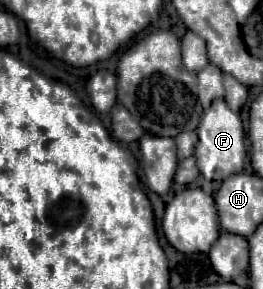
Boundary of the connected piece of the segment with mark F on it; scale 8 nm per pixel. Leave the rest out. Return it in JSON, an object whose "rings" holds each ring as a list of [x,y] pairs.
{"rings":[[[216,98],[212,106],[202,114],[200,126],[198,126],[198,144],[196,144],[196,162],[206,180],[222,182],[228,178],[228,174],[242,172],[244,158],[246,158],[246,146],[244,146],[244,128],[242,120],[236,112],[232,112],[222,98]]]}

